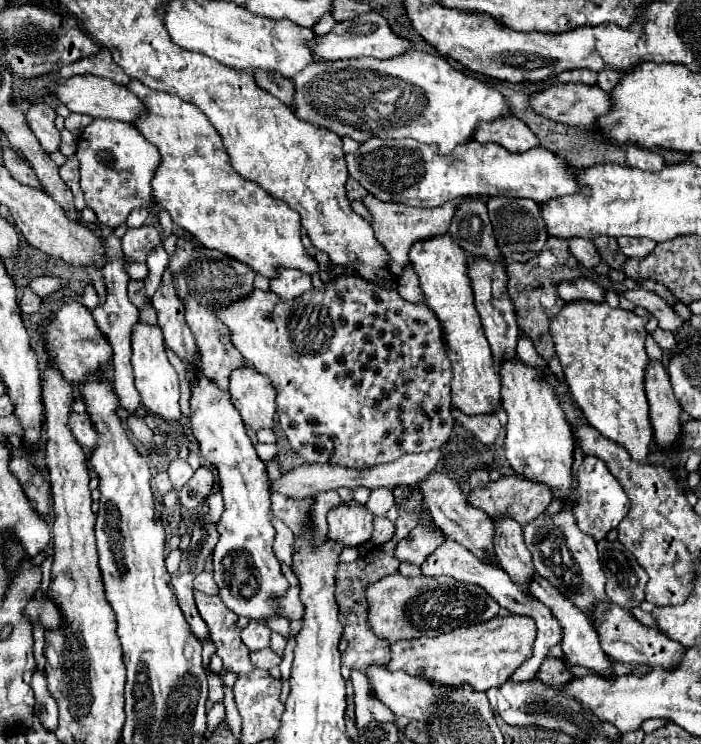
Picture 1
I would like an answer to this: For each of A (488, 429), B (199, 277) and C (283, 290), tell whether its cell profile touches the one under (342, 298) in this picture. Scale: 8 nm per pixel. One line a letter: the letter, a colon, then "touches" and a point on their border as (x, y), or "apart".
A: touches (452, 416)
B: touches (230, 330)
C: touches (290, 299)

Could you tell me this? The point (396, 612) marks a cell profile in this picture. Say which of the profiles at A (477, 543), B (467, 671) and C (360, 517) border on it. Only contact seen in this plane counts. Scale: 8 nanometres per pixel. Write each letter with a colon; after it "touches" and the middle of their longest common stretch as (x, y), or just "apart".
A: apart
B: touches (444, 632)
C: apart

